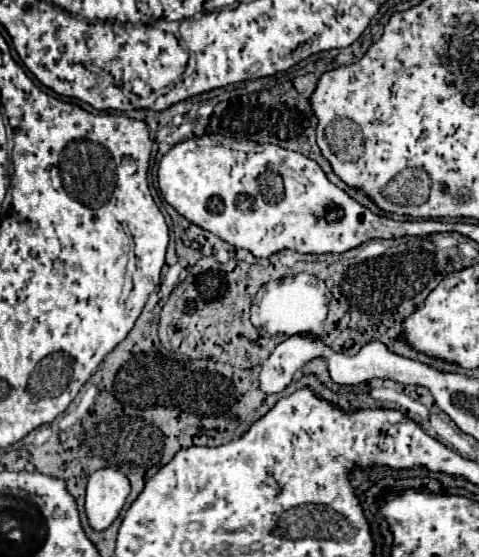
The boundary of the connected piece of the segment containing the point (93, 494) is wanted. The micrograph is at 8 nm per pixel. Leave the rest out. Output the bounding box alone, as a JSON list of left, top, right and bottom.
[86,468,130,530]

